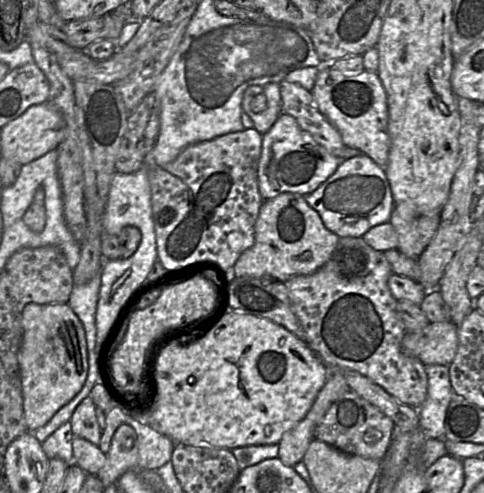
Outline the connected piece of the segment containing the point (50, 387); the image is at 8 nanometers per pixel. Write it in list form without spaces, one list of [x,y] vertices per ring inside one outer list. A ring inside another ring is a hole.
[[[67,303],[28,304],[22,313],[23,337],[18,351],[24,420],[28,432],[44,426],[82,389],[88,373],[84,327]]]

